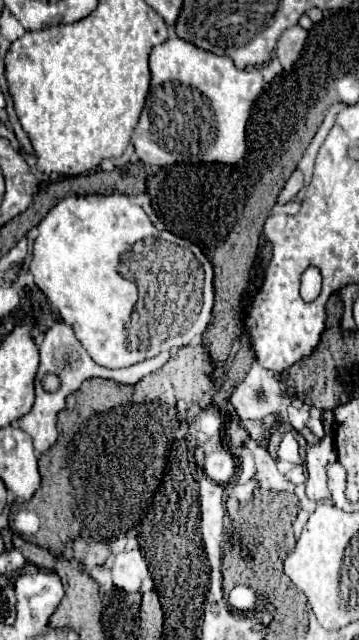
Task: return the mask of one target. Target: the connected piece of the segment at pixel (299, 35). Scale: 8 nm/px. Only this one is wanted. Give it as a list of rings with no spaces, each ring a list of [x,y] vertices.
[[[299,24],[289,28],[287,32],[283,32],[283,36],[279,38],[275,56],[279,58],[285,72],[289,72],[293,68],[293,64],[299,60],[299,54],[305,46],[305,40],[307,40],[307,30],[301,28]]]

